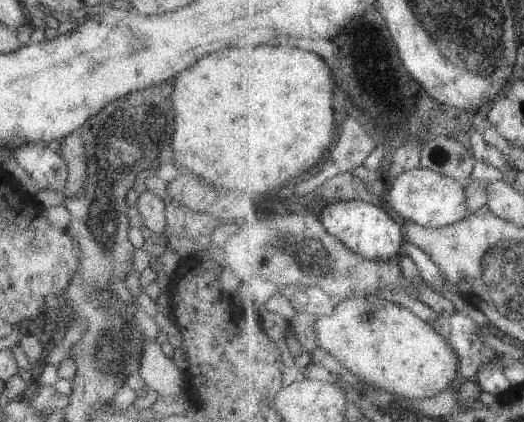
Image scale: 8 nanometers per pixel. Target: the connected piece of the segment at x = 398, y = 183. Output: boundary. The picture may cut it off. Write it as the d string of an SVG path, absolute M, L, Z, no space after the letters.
M417 166L401 173L387 185L387 188L387 195L383 198L384 201L387 199L385 208L401 220L440 229L462 222L471 215L463 182L427 168Z

